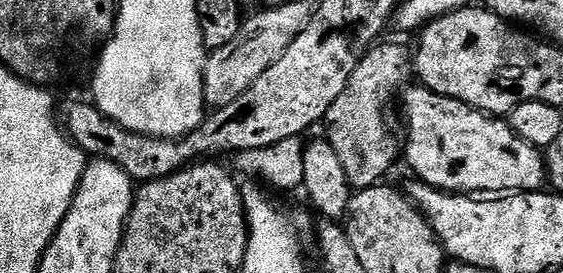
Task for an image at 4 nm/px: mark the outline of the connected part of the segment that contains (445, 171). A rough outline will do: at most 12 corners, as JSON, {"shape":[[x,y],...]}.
{"shape":[[420,85],[405,159],[426,187],[528,193],[542,152]]}

